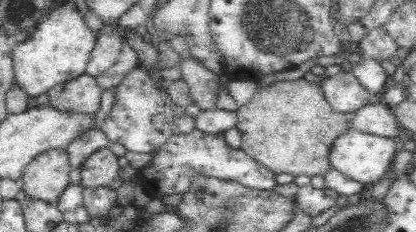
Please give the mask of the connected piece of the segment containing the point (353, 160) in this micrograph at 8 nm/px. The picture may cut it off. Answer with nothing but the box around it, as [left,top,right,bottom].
[327,126,399,188]

